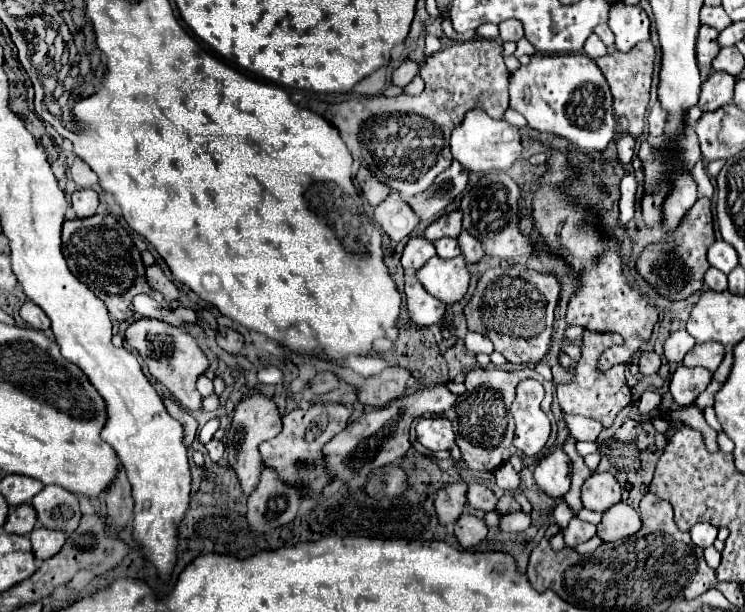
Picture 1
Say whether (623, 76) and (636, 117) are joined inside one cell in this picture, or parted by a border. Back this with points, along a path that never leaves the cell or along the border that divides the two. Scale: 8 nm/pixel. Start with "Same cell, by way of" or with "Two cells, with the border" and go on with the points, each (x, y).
Same cell, by way of (630, 97)

